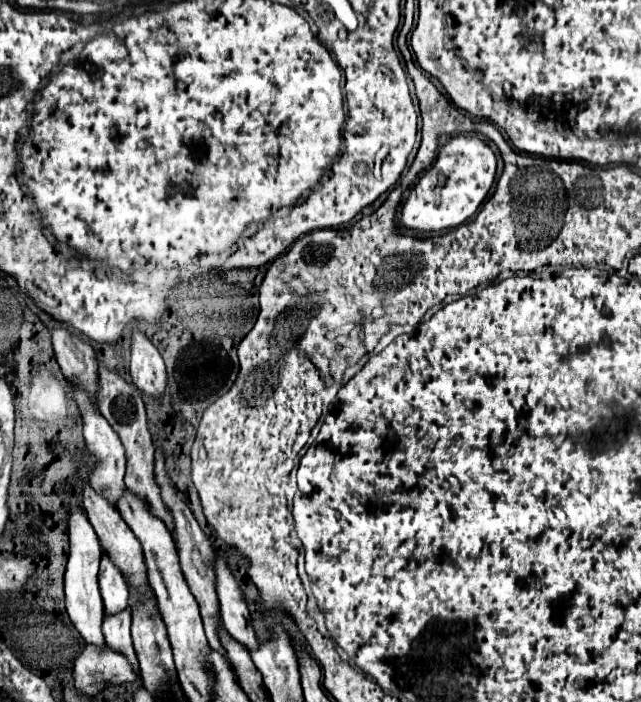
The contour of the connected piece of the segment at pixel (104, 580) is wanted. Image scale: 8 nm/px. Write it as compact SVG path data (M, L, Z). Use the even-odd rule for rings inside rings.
M102 553L100 561L100 593L104 599L106 613L118 613L128 607L128 583L122 577L122 571L114 567L108 553Z

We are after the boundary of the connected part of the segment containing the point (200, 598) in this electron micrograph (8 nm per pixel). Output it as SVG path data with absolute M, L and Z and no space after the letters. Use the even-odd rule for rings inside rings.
M156 449L154 453L154 479L160 487L160 495L162 495L162 501L166 501L164 505L170 509L170 513L174 515L172 517L172 529L176 529L176 551L178 551L178 557L180 557L180 567L182 567L182 573L186 577L186 583L192 591L192 595L196 597L198 605L200 605L200 613L202 613L202 619L204 619L204 629L206 629L206 637L208 637L208 643L220 651L224 657L224 649L220 645L220 639L218 639L218 627L220 627L220 613L218 613L218 597L216 597L216 591L214 591L214 571L210 569L210 557L212 557L212 543L208 539L208 535L200 529L196 517L192 515L188 503L182 499L182 495L176 491L176 487L172 485L170 481L170 475L168 475L168 469L166 469L166 459L164 459L164 453L162 449Z

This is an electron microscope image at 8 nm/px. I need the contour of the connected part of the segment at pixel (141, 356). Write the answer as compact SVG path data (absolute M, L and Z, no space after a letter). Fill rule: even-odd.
M132 331L132 361L130 361L130 375L134 385L150 395L162 395L166 387L166 369L162 355L158 349L150 343L150 339L140 331Z

